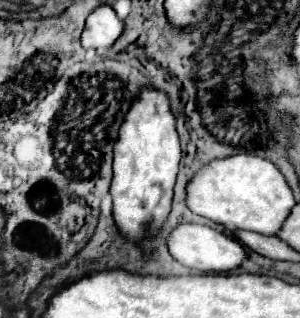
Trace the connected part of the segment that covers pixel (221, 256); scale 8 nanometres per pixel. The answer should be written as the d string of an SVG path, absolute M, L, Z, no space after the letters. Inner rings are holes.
M180 224L168 240L168 250L180 264L204 274L226 274L240 268L242 262L248 260L248 252L238 240L228 238L222 232L216 232L214 228L198 224Z

